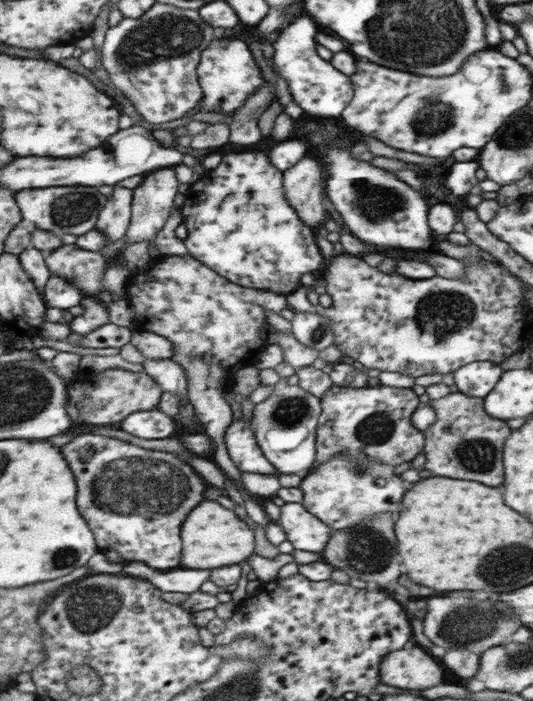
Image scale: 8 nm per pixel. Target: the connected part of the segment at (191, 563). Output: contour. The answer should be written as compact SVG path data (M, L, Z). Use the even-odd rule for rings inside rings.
M205 500L183 524L183 566L195 570L209 570L221 566L233 566L247 560L255 550L255 532L233 510L219 502Z

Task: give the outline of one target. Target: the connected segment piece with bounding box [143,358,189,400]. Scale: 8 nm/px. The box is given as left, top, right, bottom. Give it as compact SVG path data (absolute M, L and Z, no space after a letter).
M153 358L143 363L144 370L163 388L179 395L179 400L188 392L188 375L184 366L175 360L154 360Z

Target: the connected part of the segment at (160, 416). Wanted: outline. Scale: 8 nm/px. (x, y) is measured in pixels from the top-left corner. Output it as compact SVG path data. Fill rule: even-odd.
M159 409L131 414L122 421L121 426L125 432L147 440L169 438L177 430L176 418Z

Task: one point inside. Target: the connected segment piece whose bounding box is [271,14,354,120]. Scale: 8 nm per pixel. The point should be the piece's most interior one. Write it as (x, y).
(315, 86)

